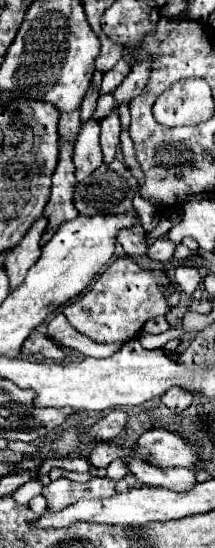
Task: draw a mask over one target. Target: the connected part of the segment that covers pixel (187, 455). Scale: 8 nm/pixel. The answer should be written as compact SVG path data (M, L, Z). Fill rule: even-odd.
M151 428L141 434L139 440L133 444L133 452L139 450L147 450L147 462L159 468L195 468L195 462L199 460L181 436L163 428Z

